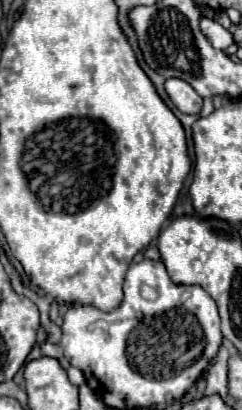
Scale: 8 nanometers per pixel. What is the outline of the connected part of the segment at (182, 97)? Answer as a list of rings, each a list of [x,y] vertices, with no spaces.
[[[168,78],[166,80],[166,92],[170,100],[178,106],[180,112],[184,114],[200,114],[202,110],[202,98],[196,94],[196,90],[180,80],[180,78]]]

